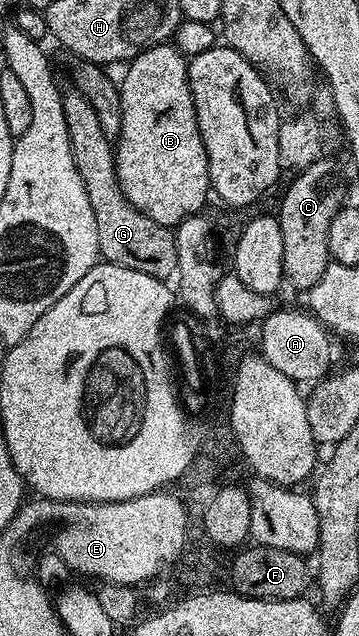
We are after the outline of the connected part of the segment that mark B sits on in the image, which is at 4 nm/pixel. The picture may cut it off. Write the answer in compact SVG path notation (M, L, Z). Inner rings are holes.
M168 43L166 45L158 45L157 47L149 47L144 49L142 53L138 53L137 56L126 66L127 74L124 75L123 81L118 82L119 86L119 98L121 99L121 135L117 144L114 146L115 151L115 170L117 171L117 179L119 180L119 186L123 188L123 193L129 199L129 203L133 203L133 207L137 207L137 211L141 211L145 215L149 215L149 219L153 219L157 223L168 227L174 227L182 223L186 217L196 216L200 212L199 209L207 201L207 193L209 197L209 190L211 189L211 180L209 179L209 159L205 155L205 143L201 139L201 131L197 125L197 111L195 110L195 104L193 103L193 95L191 94L191 88L189 87L189 71L187 70L188 58L183 56L181 50L175 48L174 44Z

